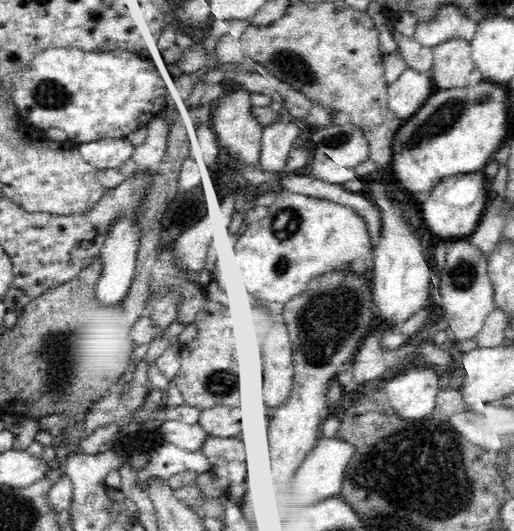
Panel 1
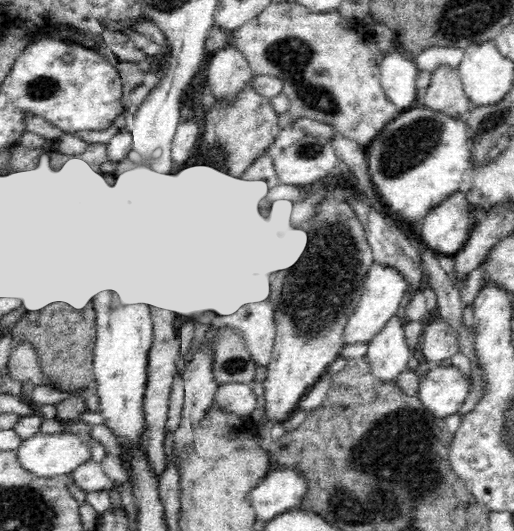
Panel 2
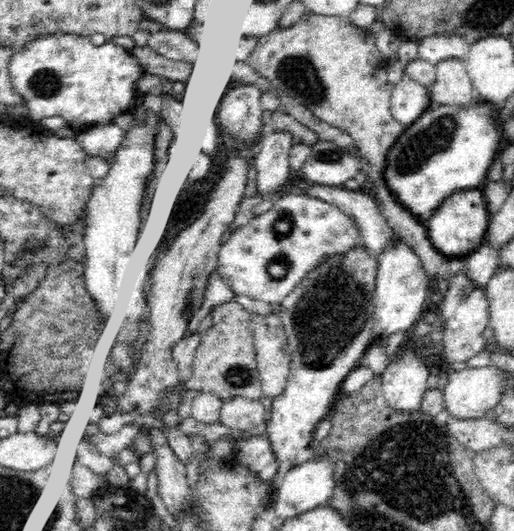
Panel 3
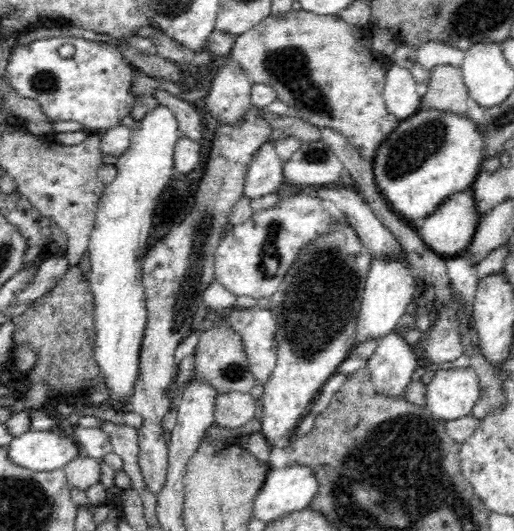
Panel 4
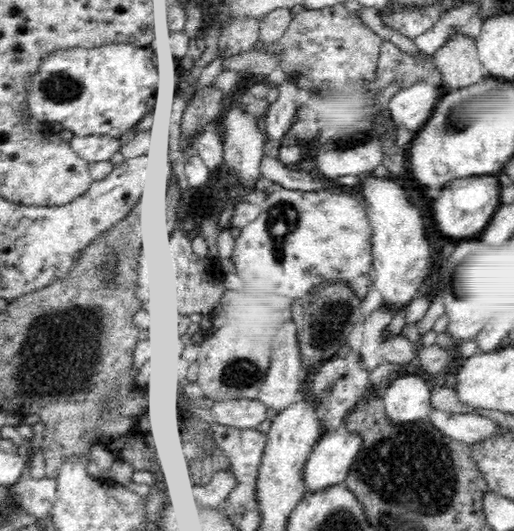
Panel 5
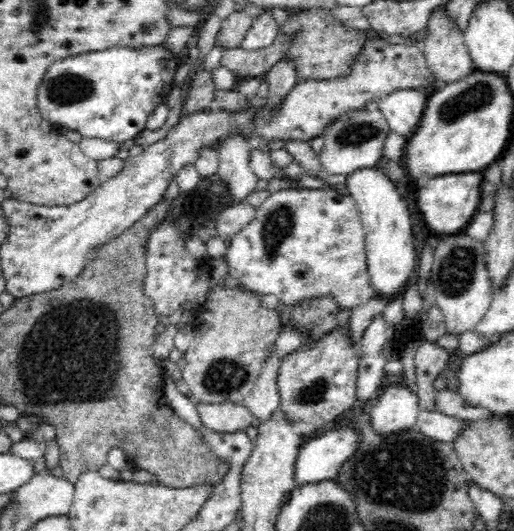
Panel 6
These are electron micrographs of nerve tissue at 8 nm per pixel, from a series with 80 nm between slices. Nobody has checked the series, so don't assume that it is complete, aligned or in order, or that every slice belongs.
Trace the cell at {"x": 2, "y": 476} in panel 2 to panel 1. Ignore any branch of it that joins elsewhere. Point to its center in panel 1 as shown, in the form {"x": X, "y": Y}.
{"x": 0, "y": 520}

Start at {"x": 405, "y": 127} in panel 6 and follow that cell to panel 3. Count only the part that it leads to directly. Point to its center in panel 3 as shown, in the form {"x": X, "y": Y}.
{"x": 409, "y": 101}

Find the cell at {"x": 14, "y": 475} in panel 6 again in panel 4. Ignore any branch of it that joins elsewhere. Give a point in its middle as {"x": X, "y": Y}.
{"x": 39, "y": 451}

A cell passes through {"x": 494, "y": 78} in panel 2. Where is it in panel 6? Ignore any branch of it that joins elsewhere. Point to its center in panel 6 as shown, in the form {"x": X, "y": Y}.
{"x": 493, "y": 37}

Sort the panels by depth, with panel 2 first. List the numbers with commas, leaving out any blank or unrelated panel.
2, 4, 3, 1, 5, 6

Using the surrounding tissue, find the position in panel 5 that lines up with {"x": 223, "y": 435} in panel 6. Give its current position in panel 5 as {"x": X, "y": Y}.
{"x": 235, "y": 434}

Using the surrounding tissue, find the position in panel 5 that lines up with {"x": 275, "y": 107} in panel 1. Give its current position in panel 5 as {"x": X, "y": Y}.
{"x": 275, "y": 101}

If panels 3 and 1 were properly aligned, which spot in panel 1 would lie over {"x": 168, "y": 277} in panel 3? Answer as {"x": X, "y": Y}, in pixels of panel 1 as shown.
{"x": 158, "y": 284}

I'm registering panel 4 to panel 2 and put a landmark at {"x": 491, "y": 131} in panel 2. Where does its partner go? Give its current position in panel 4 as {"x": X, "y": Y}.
{"x": 493, "y": 138}

